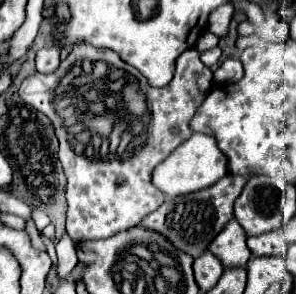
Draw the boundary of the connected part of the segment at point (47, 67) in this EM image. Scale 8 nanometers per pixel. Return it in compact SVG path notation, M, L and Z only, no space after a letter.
M45 47L45 49L37 51L35 65L37 65L39 73L53 73L59 67L59 63L61 63L61 57L59 57L57 47Z

